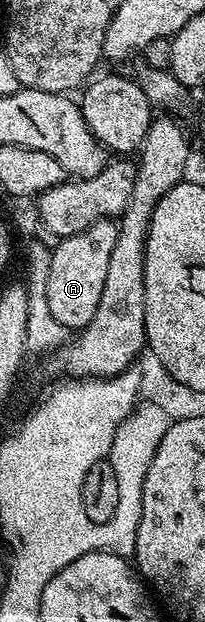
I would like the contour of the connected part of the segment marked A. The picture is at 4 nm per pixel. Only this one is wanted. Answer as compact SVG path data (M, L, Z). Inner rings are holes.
M101 219L88 229L61 240L59 246L53 248L45 268L46 292L48 309L52 309L52 317L56 317L60 325L67 329L81 329L88 325L88 321L92 321L96 305L100 305L100 297L104 293L104 281L108 277L108 260L112 258L117 236L118 223L110 219Z

